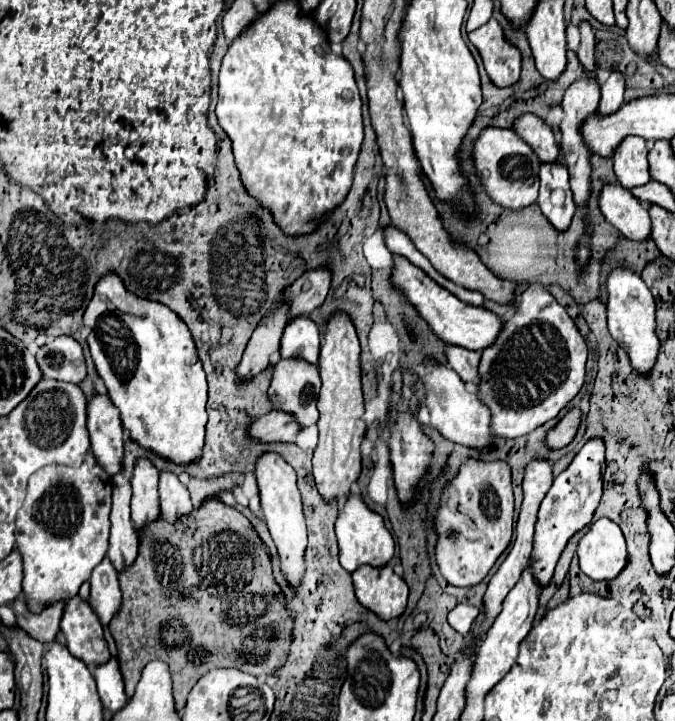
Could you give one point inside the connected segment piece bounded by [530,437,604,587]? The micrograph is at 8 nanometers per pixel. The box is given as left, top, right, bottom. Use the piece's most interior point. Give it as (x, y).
(569, 505)

